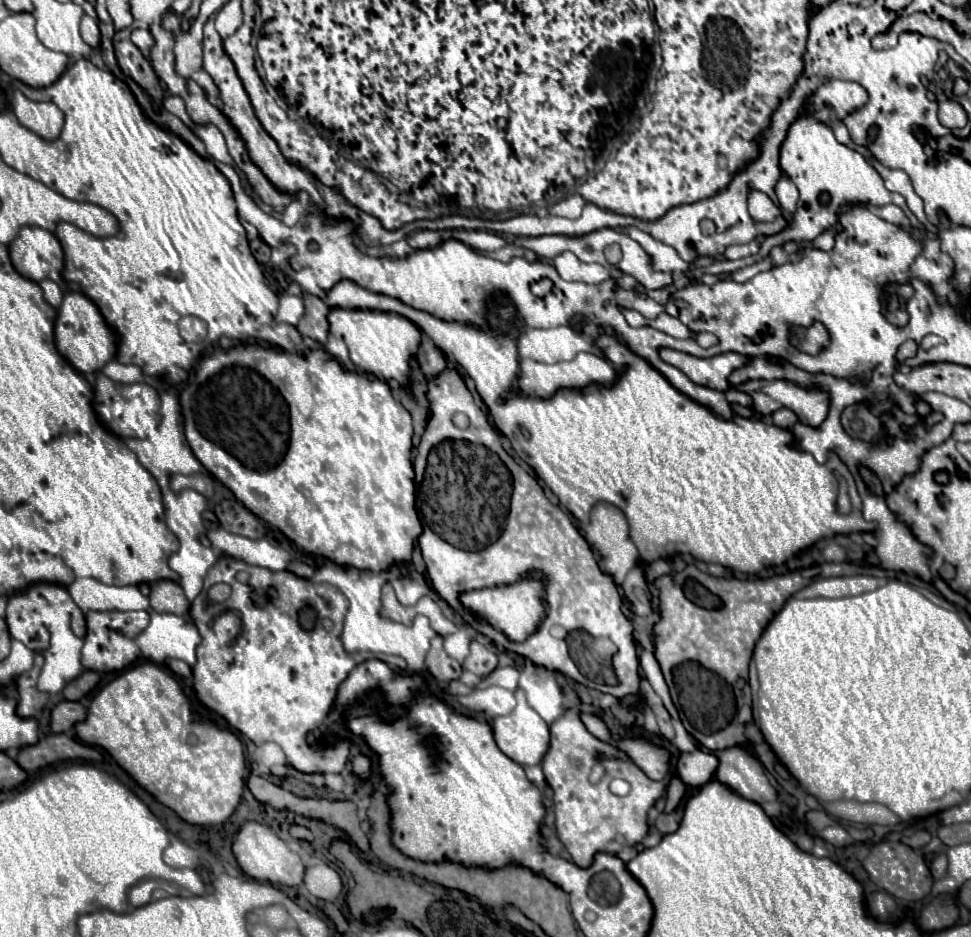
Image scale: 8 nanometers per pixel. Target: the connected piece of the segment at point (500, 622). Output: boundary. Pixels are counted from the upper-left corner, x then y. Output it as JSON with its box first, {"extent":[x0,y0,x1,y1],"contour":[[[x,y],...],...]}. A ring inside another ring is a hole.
{"extent":[460,577,546,641],"contour":[[[528,577],[522,581],[516,581],[516,583],[510,583],[510,585],[470,591],[470,593],[462,595],[460,601],[466,609],[474,611],[478,619],[488,621],[496,629],[504,631],[506,637],[512,641],[524,641],[524,637],[532,635],[536,631],[536,627],[540,625],[544,611],[546,611],[544,601],[542,601],[542,581],[528,579]]]}

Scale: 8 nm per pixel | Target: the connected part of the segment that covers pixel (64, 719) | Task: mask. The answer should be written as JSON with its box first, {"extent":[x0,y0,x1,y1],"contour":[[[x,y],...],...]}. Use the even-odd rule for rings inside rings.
{"extent":[50,699,86,733],"contour":[[[62,699],[50,713],[50,729],[54,733],[70,731],[78,721],[84,721],[84,717],[86,717],[86,709],[82,703]]]}

